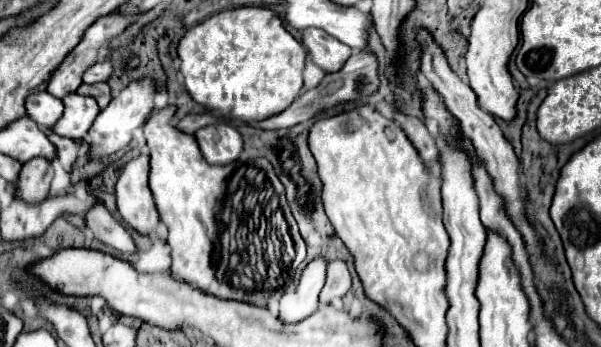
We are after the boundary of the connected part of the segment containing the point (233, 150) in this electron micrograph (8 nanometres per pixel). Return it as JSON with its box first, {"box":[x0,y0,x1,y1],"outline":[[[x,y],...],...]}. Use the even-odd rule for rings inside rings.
{"box":[194,123,242,165],"outline":[[[224,123],[218,125],[206,125],[204,129],[198,129],[194,133],[198,147],[204,155],[204,159],[210,165],[224,165],[232,163],[242,153],[242,137],[240,133]]]}

